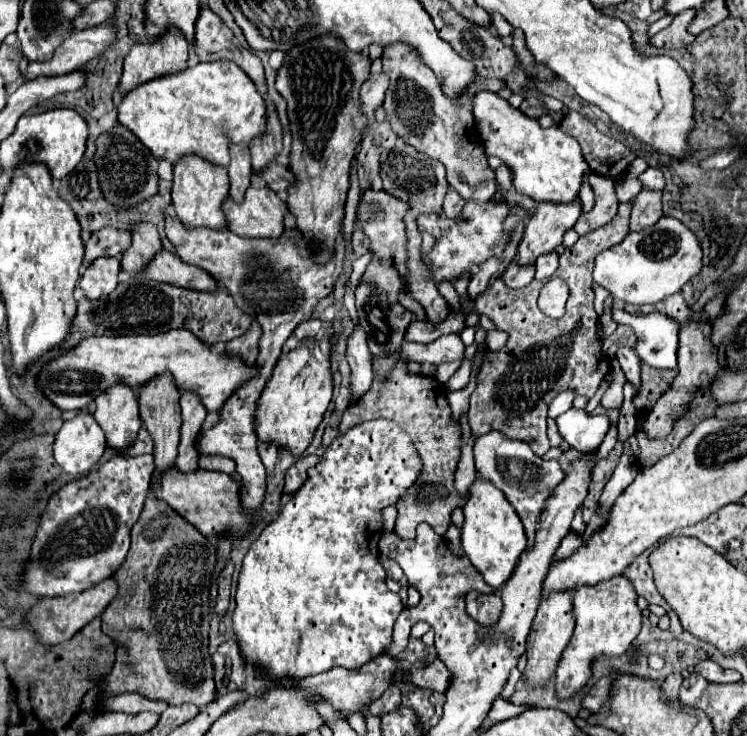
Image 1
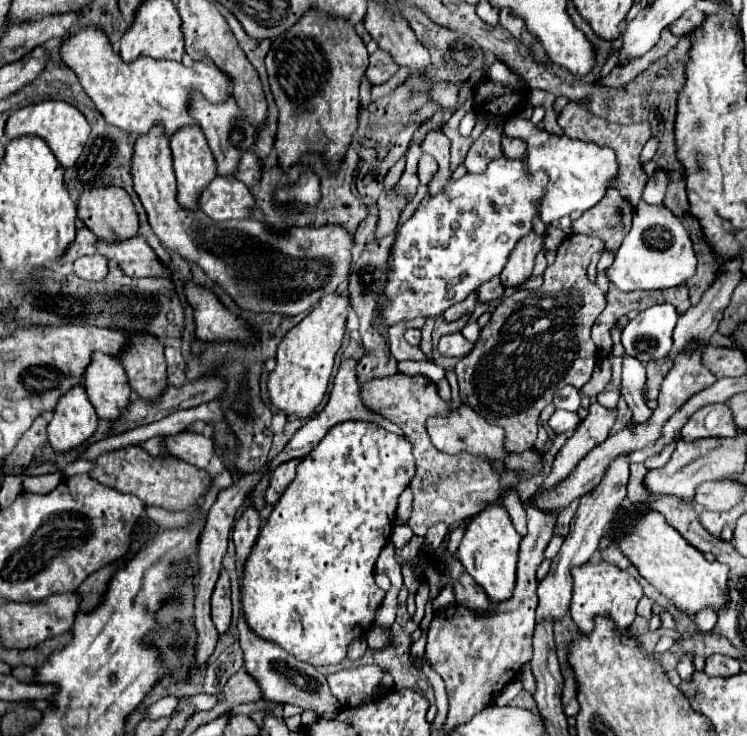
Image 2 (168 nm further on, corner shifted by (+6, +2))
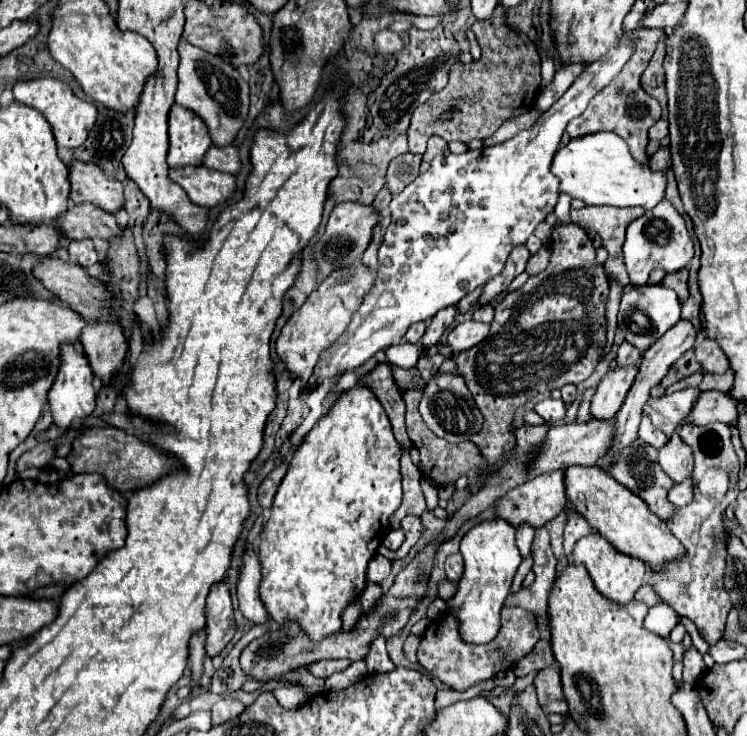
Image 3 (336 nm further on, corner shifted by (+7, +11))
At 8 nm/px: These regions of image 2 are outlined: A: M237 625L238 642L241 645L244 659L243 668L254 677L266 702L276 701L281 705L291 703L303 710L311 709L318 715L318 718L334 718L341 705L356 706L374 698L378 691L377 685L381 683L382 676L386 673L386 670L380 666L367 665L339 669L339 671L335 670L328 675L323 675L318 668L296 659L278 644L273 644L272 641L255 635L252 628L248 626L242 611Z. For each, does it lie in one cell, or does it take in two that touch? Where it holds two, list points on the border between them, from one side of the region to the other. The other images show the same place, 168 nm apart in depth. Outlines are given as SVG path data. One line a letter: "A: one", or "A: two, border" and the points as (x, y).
A: two, border (325, 675), (327, 687), (331, 694), (342, 704)

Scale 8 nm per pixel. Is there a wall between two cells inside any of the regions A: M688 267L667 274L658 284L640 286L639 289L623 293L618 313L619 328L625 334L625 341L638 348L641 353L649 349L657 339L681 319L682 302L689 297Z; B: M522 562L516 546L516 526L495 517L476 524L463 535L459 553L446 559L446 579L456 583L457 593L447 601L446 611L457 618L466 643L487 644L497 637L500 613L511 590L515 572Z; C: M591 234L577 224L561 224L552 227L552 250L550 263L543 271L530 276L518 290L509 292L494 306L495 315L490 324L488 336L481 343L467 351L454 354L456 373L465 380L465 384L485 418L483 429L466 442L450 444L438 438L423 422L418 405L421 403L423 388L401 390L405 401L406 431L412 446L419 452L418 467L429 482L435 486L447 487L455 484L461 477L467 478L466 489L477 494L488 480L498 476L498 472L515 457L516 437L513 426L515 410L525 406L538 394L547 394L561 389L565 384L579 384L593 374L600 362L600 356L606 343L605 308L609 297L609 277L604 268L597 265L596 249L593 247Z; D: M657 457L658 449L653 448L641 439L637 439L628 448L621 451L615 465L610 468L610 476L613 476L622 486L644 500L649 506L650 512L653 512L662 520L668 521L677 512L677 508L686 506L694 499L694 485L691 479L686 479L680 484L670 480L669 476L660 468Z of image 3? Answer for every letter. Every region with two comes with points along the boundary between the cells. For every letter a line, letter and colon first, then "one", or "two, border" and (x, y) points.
A: two, border (659, 284), (668, 286), (681, 303)
B: two, border (460, 552), (464, 564), (462, 574), (456, 583)
C: two, border (470, 438), (490, 464), (499, 459), (509, 449), (513, 449)
D: two, border (674, 483), (667, 495), (678, 507)

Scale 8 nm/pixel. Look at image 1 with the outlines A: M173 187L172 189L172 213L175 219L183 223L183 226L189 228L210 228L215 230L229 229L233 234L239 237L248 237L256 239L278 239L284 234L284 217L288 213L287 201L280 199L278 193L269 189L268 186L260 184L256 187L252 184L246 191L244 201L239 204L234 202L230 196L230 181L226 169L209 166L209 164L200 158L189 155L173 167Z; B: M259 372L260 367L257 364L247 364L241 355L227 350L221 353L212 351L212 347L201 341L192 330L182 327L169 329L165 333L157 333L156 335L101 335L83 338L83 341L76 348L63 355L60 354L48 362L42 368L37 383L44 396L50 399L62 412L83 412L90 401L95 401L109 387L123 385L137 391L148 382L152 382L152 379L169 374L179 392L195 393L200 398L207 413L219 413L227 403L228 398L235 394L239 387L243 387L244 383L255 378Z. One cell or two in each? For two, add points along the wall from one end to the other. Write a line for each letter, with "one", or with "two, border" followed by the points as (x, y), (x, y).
A: two, border (230, 199), (222, 207), (227, 227)
B: one

